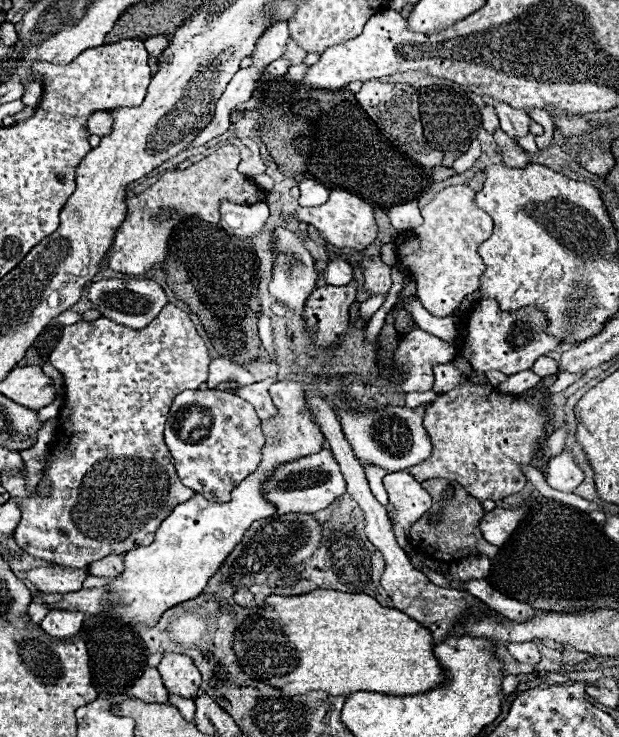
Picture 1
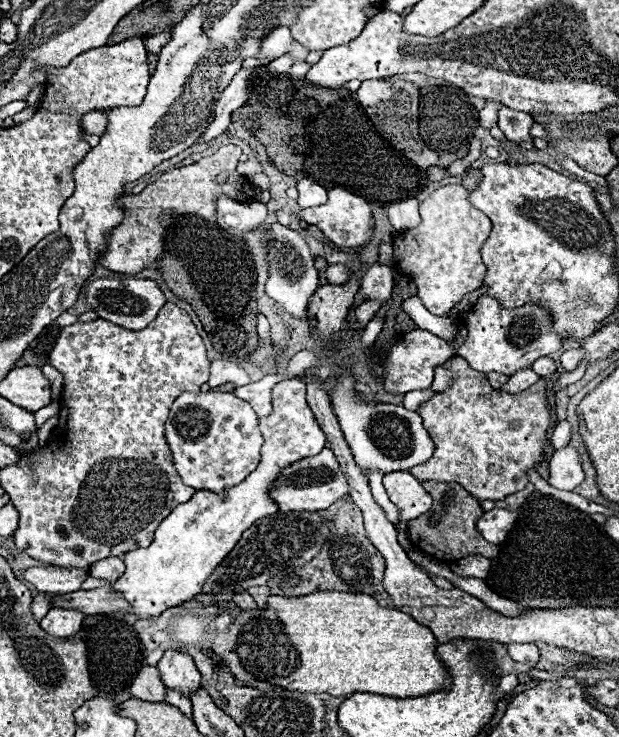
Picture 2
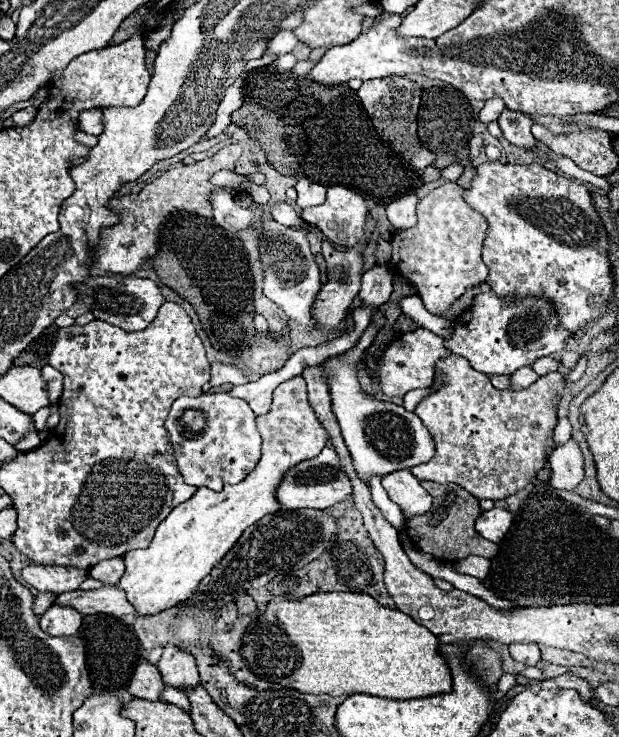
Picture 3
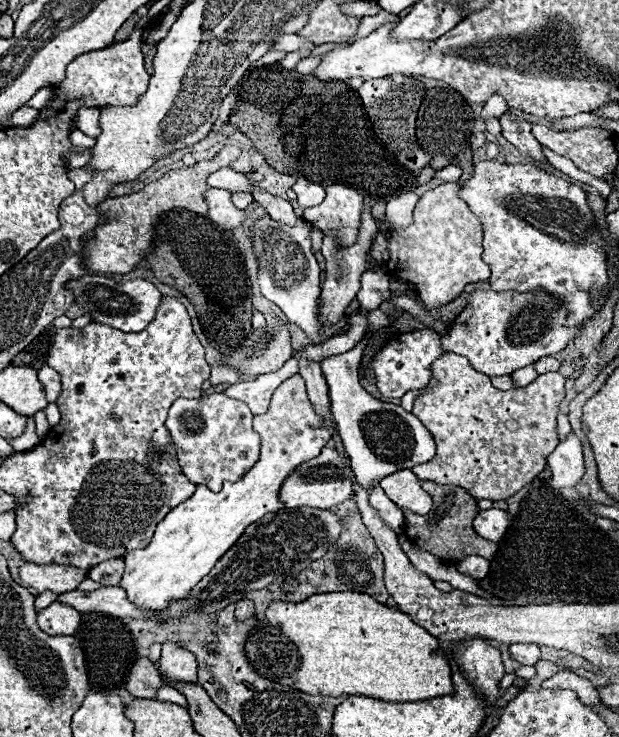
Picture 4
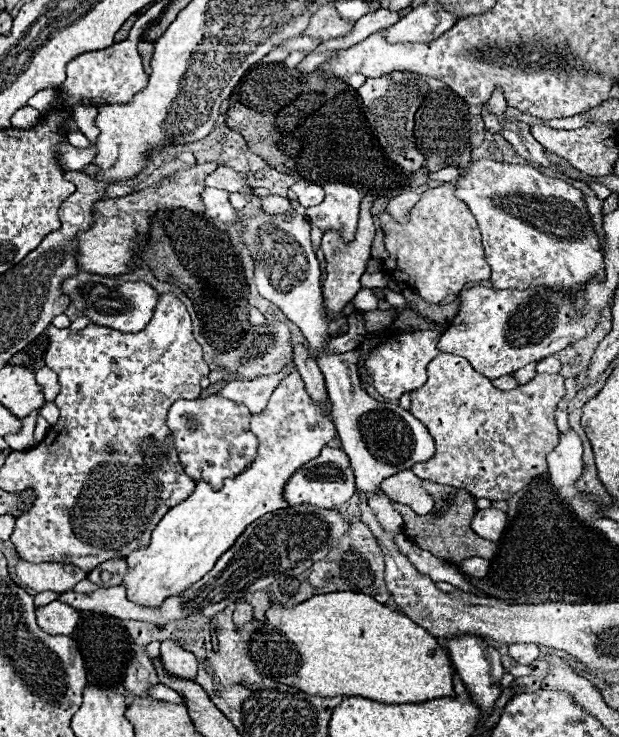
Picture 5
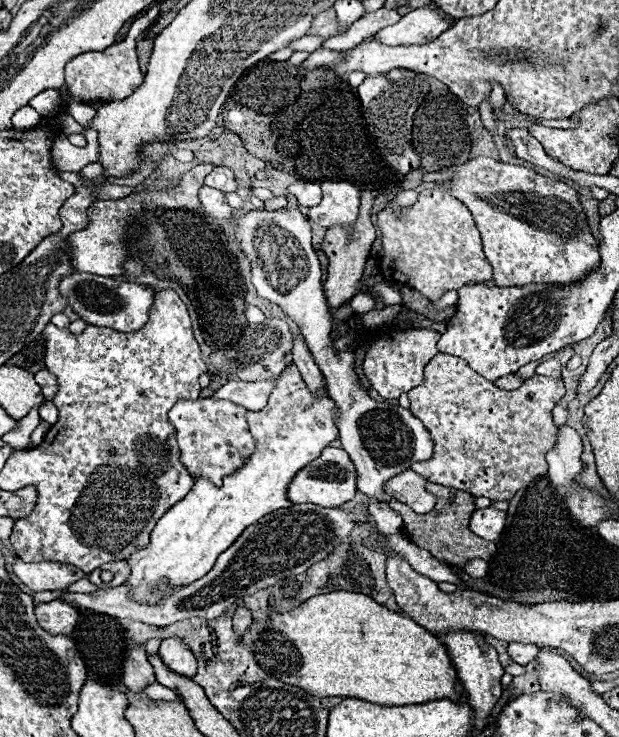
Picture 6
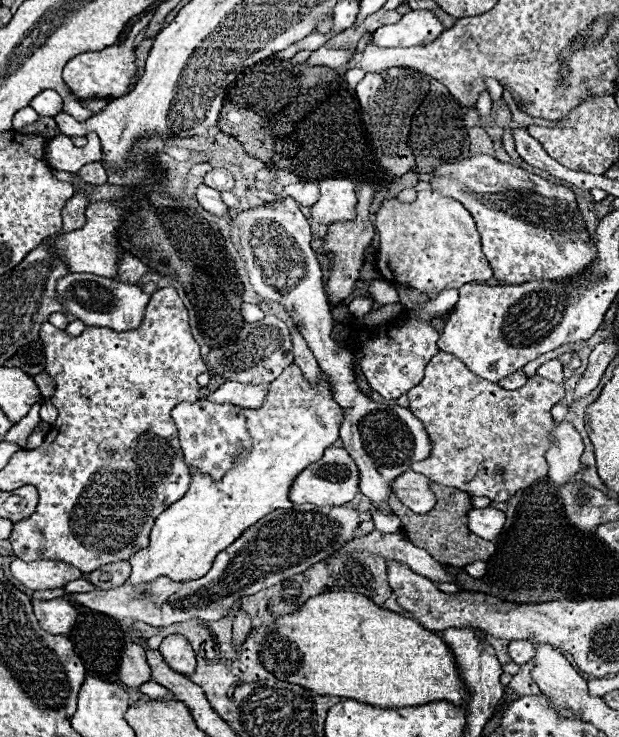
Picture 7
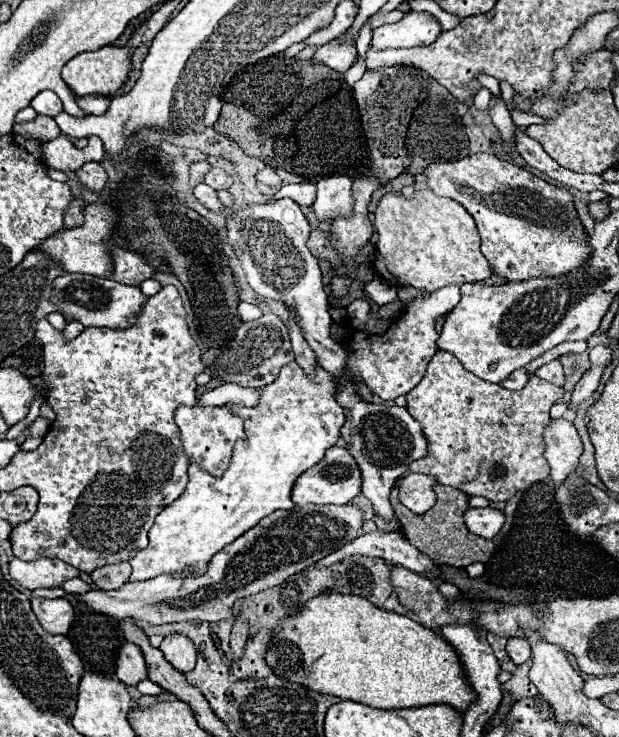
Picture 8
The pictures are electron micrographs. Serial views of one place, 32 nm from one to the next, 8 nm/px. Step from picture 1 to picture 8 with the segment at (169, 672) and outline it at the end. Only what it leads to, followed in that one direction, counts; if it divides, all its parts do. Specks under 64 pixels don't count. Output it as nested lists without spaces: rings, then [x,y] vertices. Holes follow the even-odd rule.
[[[168,634],[164,636],[164,642],[160,644],[160,650],[164,654],[164,658],[182,674],[190,672],[196,664],[196,650],[194,644],[188,636],[184,634]]]

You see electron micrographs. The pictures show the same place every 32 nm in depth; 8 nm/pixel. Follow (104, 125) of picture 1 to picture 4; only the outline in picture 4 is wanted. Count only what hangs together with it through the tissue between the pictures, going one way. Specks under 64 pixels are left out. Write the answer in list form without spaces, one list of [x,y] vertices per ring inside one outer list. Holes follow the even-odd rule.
[[[80,108],[76,114],[76,128],[82,130],[86,136],[96,138],[100,134],[100,126],[98,126],[98,116],[100,116],[100,108]]]

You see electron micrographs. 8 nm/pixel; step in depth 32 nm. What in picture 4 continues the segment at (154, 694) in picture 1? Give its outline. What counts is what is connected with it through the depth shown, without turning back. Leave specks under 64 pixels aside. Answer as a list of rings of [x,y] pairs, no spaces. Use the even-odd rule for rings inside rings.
[[[138,656],[130,666],[126,690],[136,698],[154,698],[154,692],[160,686],[162,686],[162,678],[158,668],[146,656]]]

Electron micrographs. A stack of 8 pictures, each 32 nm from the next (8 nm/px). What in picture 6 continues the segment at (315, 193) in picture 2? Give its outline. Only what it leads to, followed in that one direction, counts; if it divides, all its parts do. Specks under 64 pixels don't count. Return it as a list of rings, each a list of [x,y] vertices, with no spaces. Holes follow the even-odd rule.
[[[302,180],[296,182],[296,184],[292,184],[292,186],[288,186],[286,192],[288,194],[294,194],[294,198],[298,200],[298,204],[300,206],[306,206],[306,208],[316,206],[320,202],[320,198],[322,198],[322,190],[320,190],[318,184],[302,182]]]

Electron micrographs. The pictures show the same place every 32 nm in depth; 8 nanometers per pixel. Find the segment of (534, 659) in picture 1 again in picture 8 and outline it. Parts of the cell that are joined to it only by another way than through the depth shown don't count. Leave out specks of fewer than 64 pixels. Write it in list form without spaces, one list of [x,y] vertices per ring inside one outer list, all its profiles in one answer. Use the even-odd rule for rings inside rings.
[[[510,638],[506,644],[506,652],[514,664],[524,664],[526,660],[530,660],[530,654],[532,654],[524,638]]]

